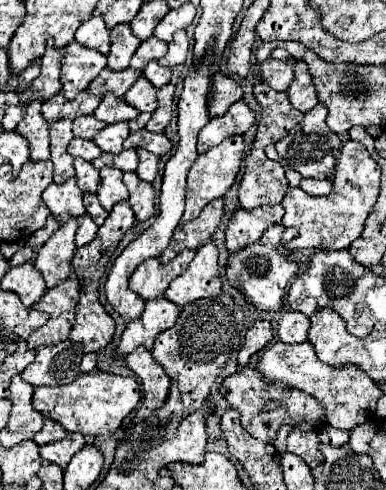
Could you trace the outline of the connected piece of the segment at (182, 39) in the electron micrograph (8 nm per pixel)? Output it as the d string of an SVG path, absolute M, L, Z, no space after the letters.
M178 30L174 34L174 40L168 44L168 54L164 58L158 60L160 66L176 66L176 64L184 64L188 58L188 38L184 30Z

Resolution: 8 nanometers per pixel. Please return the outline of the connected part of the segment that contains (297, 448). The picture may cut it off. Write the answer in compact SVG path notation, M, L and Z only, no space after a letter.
M292 428L292 432L288 434L288 452L298 454L310 468L316 468L324 456L318 450L318 436L314 430L304 432L298 428Z

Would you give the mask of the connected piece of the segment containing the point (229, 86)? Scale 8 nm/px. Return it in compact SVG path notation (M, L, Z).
M214 72L212 88L214 88L212 104L208 104L212 118L224 116L228 108L242 98L242 88L238 86L238 82L232 80L230 76L224 76L222 72Z

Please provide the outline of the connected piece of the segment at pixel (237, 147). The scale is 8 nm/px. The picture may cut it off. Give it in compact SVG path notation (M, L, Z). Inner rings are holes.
M230 136L228 140L224 140L222 144L210 148L208 152L200 154L192 166L192 170L188 172L188 186L186 186L186 212L182 216L182 222L190 222L194 220L202 208L206 204L210 204L216 198L222 198L224 192L234 184L238 170L240 170L240 162L244 156L246 144L242 140L242 136Z

